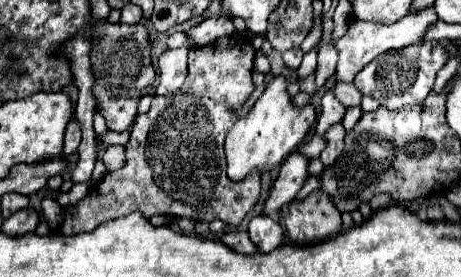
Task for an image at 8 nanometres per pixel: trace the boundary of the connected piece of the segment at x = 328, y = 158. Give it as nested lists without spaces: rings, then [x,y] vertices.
[[[341,123],[333,125],[333,127],[325,133],[325,137],[327,137],[327,147],[325,147],[325,151],[321,153],[321,161],[323,161],[325,167],[333,167],[333,165],[335,165],[335,159],[343,153],[345,131],[343,131]]]

